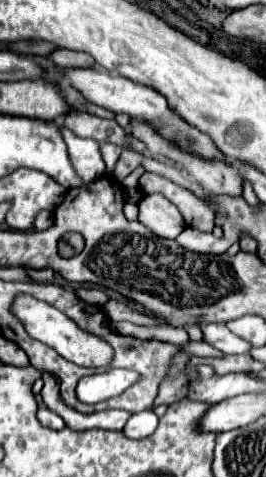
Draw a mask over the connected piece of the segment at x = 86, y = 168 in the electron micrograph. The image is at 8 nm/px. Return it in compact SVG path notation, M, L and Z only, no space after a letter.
M61 126L61 136L69 148L69 158L77 174L81 174L81 178L89 182L101 178L105 170L105 162L101 158L99 142L95 142L93 138L81 138L65 126Z

